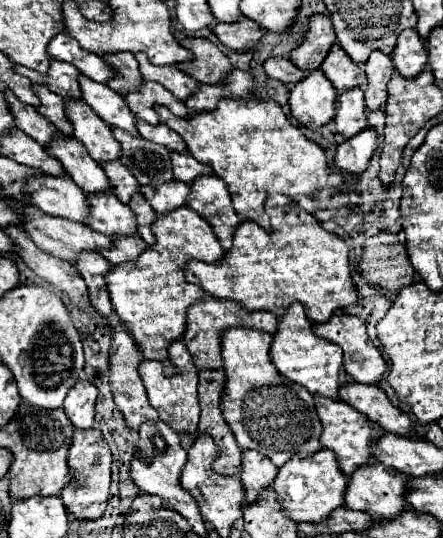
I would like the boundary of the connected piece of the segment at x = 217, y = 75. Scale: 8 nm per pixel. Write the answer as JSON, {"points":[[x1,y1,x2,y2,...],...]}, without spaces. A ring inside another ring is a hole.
{"points":[[174,29,174,37,182,47,192,51,192,61,186,65,178,65,178,69,188,73,196,81,216,85,232,71,230,59,208,39,186,37,186,35,180,35,180,31,176,29]]}

